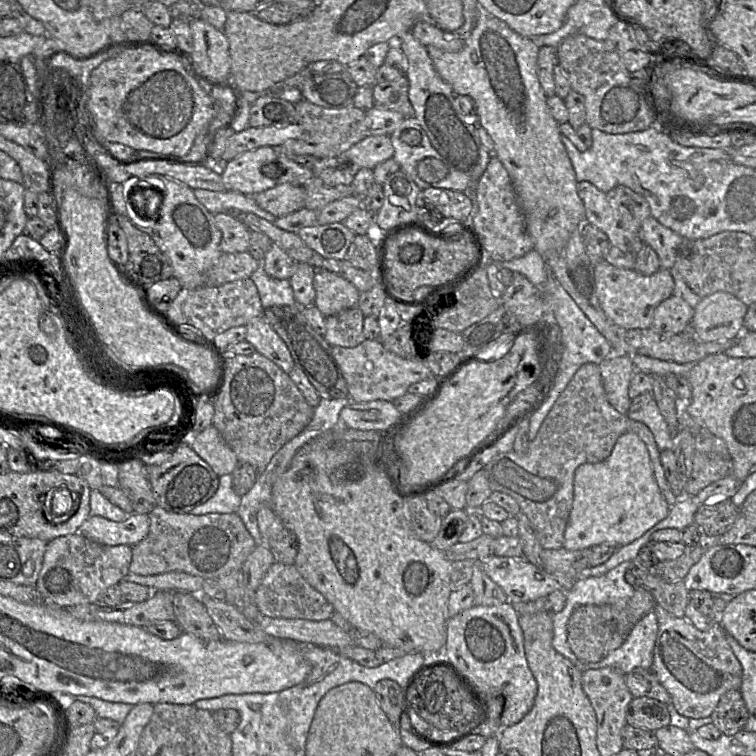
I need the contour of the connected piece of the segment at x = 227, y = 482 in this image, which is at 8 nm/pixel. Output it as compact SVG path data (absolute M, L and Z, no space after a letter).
M232 474L219 476L219 485L215 494L205 503L193 508L192 515L208 513L236 513L241 503L241 496L235 493L232 487Z

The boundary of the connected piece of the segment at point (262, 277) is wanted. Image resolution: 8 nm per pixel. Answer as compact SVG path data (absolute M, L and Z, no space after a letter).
M262 263L249 277L256 285L263 308L295 304L293 289L289 279L276 279L269 276Z

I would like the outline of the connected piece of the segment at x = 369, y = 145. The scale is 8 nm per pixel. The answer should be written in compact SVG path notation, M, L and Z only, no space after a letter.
M367 136L338 156L340 162L349 160L361 168L374 169L376 165L393 157L394 148L390 136Z

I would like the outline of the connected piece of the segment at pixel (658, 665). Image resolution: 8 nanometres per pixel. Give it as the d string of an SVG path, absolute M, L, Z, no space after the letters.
M659 605L652 612L658 620L658 632L650 669L670 694L679 714L692 719L709 717L725 692L741 687L742 666L727 641L726 632L718 622L701 631L684 617L674 617Z

